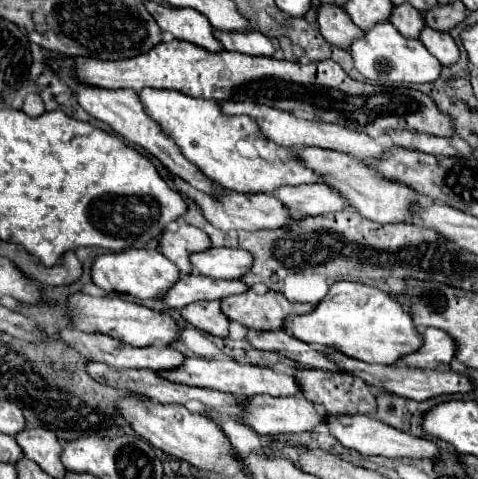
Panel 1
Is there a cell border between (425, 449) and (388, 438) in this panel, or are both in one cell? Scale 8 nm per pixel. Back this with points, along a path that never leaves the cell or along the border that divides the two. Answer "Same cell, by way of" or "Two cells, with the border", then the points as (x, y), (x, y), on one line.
Same cell, by way of (391, 437)

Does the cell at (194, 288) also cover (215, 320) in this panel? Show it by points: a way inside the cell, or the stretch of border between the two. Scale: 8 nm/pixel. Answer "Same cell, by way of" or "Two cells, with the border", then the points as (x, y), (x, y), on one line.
Two cells, with the border (180, 311), (185, 306), (191, 305), (195, 302), (200, 302), (203, 300), (220, 301)

